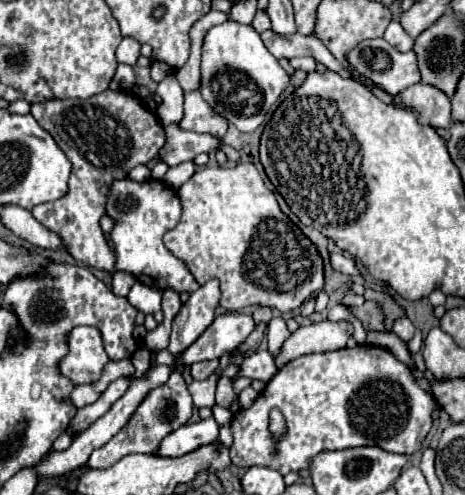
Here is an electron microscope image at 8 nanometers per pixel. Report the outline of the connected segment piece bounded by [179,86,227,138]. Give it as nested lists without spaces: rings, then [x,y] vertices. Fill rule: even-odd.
[[[201,86],[193,92],[185,92],[183,118],[179,122],[183,130],[193,130],[199,134],[211,134],[223,138],[227,132],[227,120],[217,114],[201,96]]]

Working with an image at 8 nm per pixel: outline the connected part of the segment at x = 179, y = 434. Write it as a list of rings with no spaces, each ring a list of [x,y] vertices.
[[[215,418],[201,420],[197,424],[185,424],[177,432],[171,432],[163,442],[161,448],[155,452],[157,456],[183,456],[187,452],[193,452],[201,446],[213,444],[219,438],[219,426]]]

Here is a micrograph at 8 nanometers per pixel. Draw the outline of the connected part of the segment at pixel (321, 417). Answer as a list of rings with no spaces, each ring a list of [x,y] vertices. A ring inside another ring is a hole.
[[[363,344],[363,346],[341,348],[341,350],[325,352],[325,354],[307,354],[307,356],[295,358],[295,360],[287,362],[283,368],[279,368],[279,372],[269,380],[269,384],[267,384],[265,390],[259,394],[259,398],[253,402],[253,406],[247,408],[247,410],[239,410],[239,412],[233,416],[233,420],[231,420],[231,432],[233,432],[235,442],[233,442],[233,446],[231,446],[231,462],[233,462],[235,466],[241,466],[241,468],[249,468],[249,466],[253,466],[253,464],[255,464],[255,466],[267,466],[267,468],[273,468],[273,470],[277,470],[277,472],[281,472],[281,474],[285,476],[285,474],[289,474],[289,472],[299,472],[301,468],[309,468],[311,460],[313,460],[319,452],[323,452],[323,450],[343,450],[343,448],[357,448],[357,446],[381,446],[381,448],[387,450],[387,452],[397,452],[397,454],[411,456],[413,452],[417,452],[417,450],[421,448],[427,432],[431,430],[431,426],[433,426],[433,412],[435,412],[435,410],[437,410],[437,402],[433,400],[433,396],[431,396],[429,392],[425,392],[425,390],[415,382],[415,378],[411,376],[411,370],[409,370],[403,362],[399,362],[389,350],[385,350],[385,348],[381,348],[381,346]],[[271,408],[279,408],[279,410],[283,412],[283,416],[285,416],[285,420],[287,420],[287,428],[289,428],[287,434],[285,434],[285,438],[283,438],[279,444],[275,444],[275,442],[271,440],[271,434],[269,434],[269,428],[267,428],[267,426],[269,426],[269,410],[271,410]],[[273,448],[277,448],[277,454],[275,454],[275,456],[271,454]]]

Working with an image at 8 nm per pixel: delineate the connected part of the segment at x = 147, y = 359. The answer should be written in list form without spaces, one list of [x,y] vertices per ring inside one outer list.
[[[145,346],[139,348],[133,354],[133,366],[135,366],[135,376],[133,378],[139,378],[139,376],[143,376],[149,370],[149,366],[151,366],[151,354],[149,354],[149,350]]]

